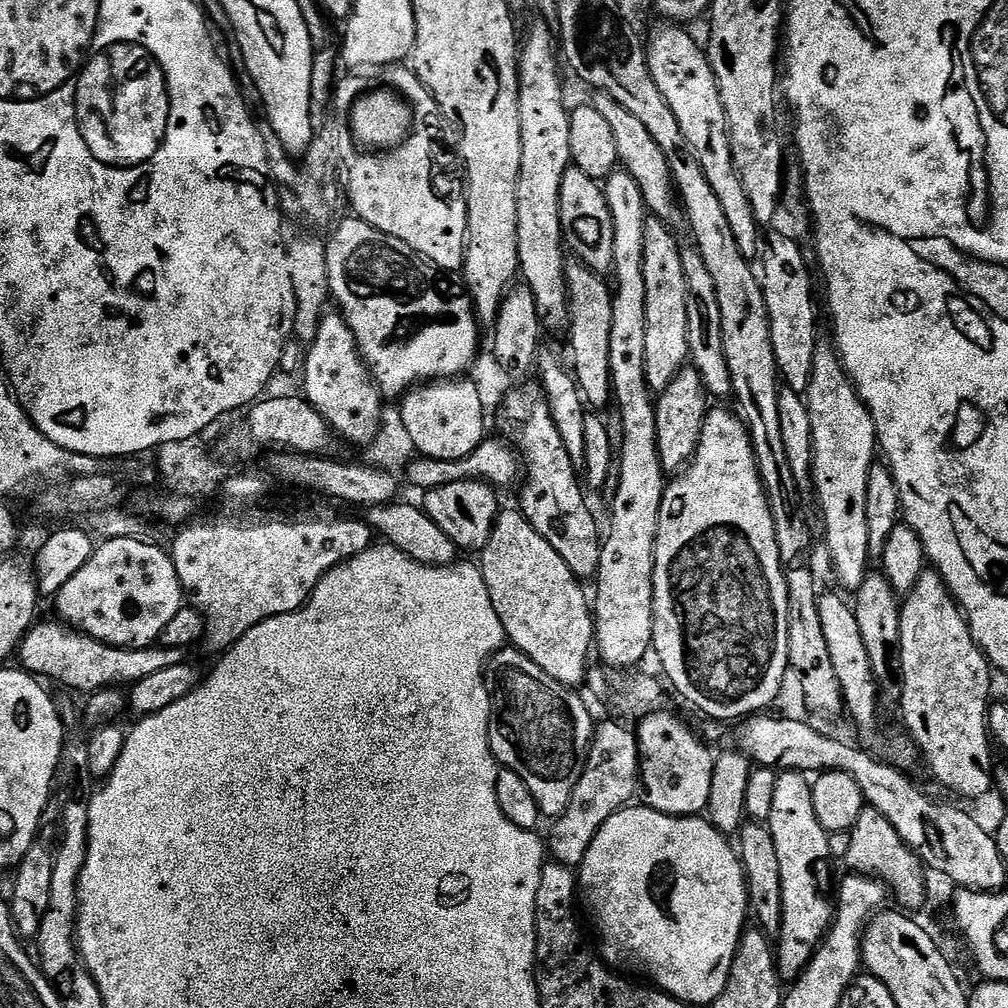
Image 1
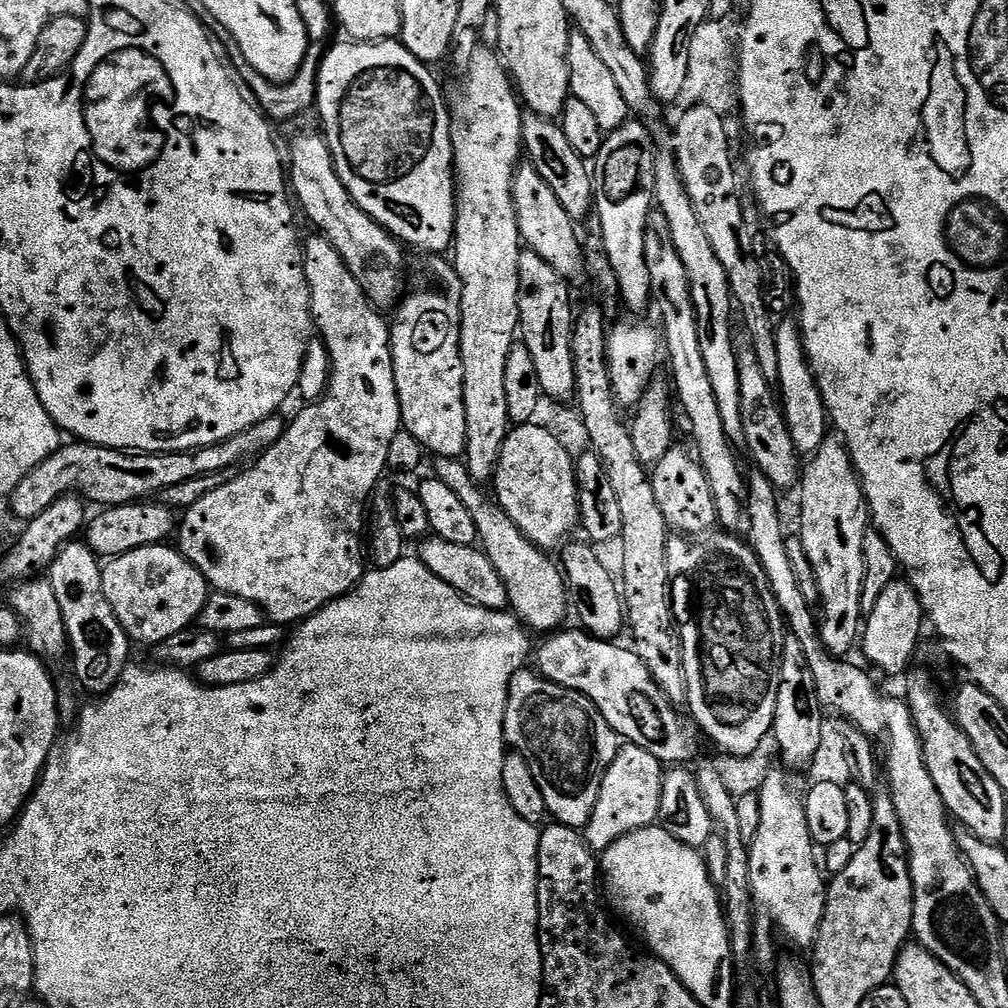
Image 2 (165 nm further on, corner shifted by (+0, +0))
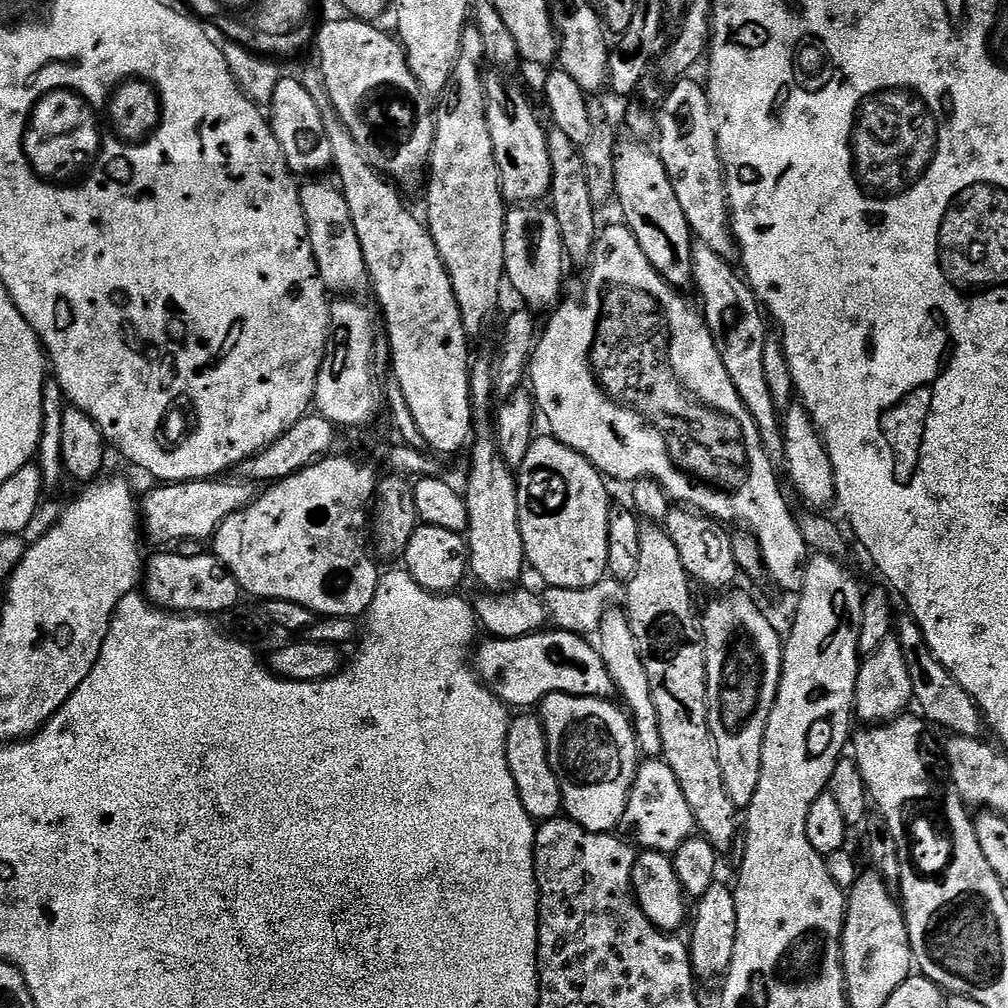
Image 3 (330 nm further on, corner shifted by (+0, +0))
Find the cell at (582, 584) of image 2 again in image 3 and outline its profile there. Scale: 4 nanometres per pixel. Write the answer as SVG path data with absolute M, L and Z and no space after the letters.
M609 608L600 619L598 651L612 679L615 695L621 696L619 699L631 719L632 728L636 732L637 749L645 757L656 758L662 753L662 734L658 726L658 710L654 707L654 698L650 690L650 678L646 674L646 666L642 666L638 642L634 642L634 630L628 621L628 613L621 609L619 612L618 608Z

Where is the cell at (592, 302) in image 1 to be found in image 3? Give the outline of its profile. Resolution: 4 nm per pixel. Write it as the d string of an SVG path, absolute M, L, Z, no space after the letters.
M485 75L484 101L486 102L486 122L490 126L490 142L494 142L494 162L498 162L500 175L500 193L505 201L512 206L532 206L543 201L550 190L552 167L550 166L550 152L548 150L548 134L545 125L540 125L536 112L527 96L512 80L507 80L507 75Z

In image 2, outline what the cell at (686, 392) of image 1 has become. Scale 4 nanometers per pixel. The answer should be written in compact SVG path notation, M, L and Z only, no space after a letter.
M673 446L651 469L654 498L658 498L658 507L662 509L662 518L666 518L673 533L696 538L699 532L711 533L717 527L714 510L714 494L710 494L710 482L704 473L704 467L691 451Z

